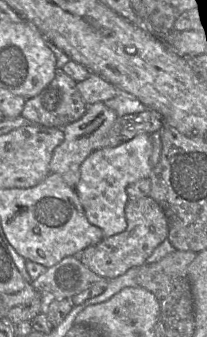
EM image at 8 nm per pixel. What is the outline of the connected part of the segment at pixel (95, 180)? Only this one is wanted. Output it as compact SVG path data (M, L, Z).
M142 133L116 147L104 147L93 151L81 164L80 180L75 190L88 221L102 230L104 238L126 229L125 207L130 199L127 187L150 176L153 170L150 163L152 150L151 135Z

